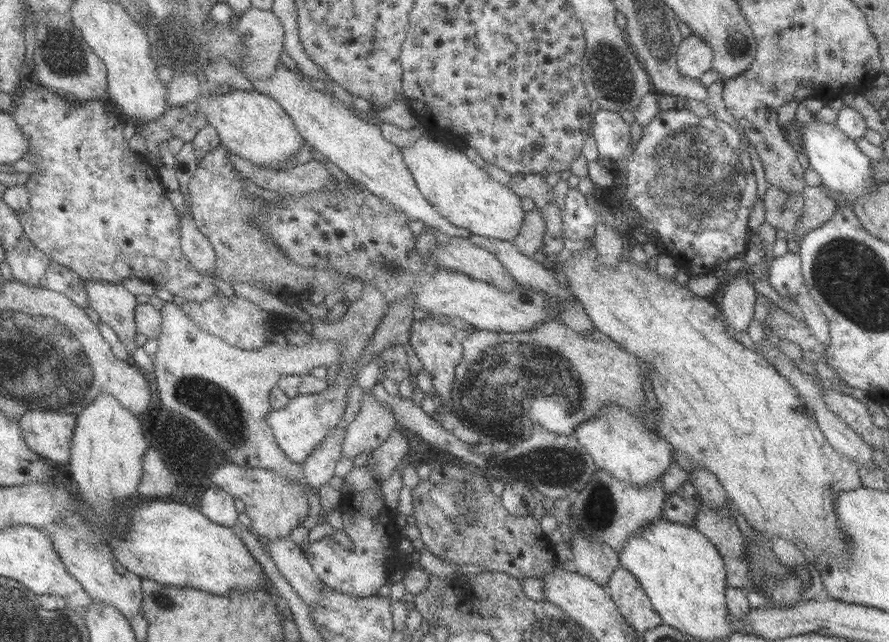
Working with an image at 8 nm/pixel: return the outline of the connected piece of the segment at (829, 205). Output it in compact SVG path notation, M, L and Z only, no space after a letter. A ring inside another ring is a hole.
M806 185L802 193L804 197L804 208L802 218L796 230L796 236L789 237L801 244L810 231L820 228L834 216L838 202L830 198L820 188Z

